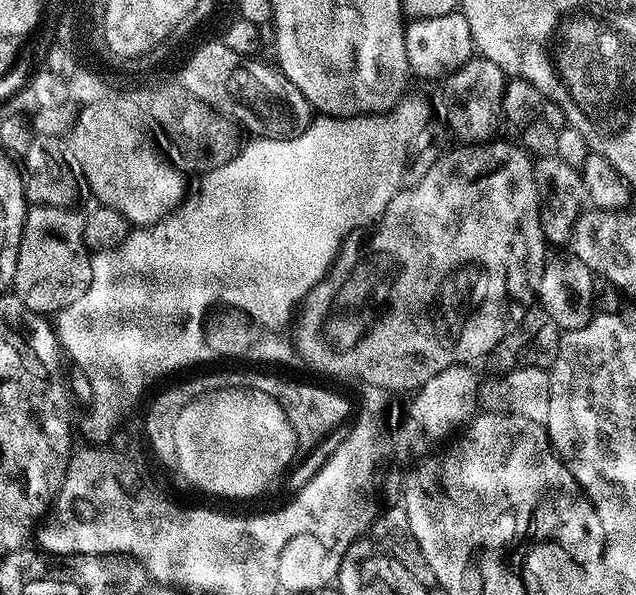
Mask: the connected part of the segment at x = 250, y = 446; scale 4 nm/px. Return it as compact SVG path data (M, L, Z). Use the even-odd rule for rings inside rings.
M241 387L211 391L185 405L177 417L178 474L187 478L194 490L207 495L251 499L261 494L296 462L295 447L297 440L285 409L260 391Z

